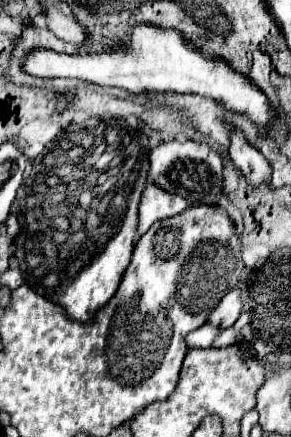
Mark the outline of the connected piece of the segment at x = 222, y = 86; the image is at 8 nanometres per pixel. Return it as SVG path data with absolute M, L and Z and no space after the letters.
M154 25L134 27L128 43L114 51L106 53L80 53L80 55L62 55L48 49L36 49L26 55L24 69L30 75L38 77L68 77L68 79L84 79L106 87L122 87L132 93L198 93L206 97L220 99L228 109L248 115L260 129L260 133L268 133L272 109L268 105L266 95L244 75L230 71L230 67L220 59L206 59L202 53L194 51L194 47L186 45L182 35L174 29L160 29Z

